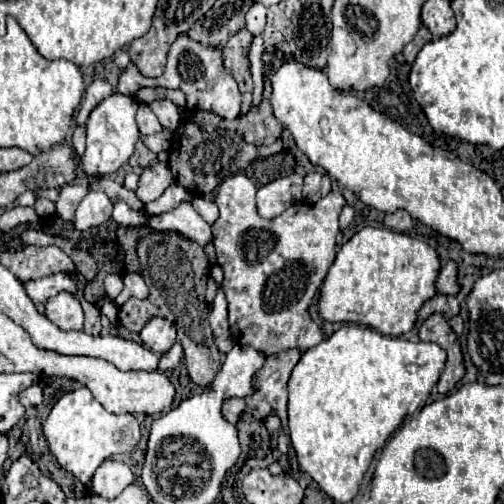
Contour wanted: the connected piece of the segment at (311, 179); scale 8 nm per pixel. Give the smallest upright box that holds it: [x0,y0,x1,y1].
[304,172,330,204]

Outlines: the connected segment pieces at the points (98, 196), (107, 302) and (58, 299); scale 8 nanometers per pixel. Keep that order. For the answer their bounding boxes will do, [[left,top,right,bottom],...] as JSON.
[[76,190,112,230],[96,298,118,322],[44,292,84,330]]

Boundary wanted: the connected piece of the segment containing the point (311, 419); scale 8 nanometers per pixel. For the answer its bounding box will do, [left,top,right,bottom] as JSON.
[288,326,446,502]

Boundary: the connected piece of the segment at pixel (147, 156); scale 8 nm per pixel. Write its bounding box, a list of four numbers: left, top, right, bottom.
[130,140,156,168]

